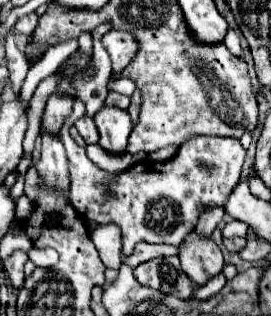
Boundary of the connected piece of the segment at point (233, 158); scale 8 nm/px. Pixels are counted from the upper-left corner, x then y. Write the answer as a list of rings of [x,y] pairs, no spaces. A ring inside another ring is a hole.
[[[76,100],[70,118],[62,128],[62,142],[70,160],[70,198],[74,208],[86,218],[104,224],[116,224],[122,230],[124,256],[132,254],[138,242],[160,242],[178,246],[184,236],[196,226],[200,212],[208,204],[224,206],[228,192],[238,184],[246,150],[238,138],[216,138],[216,136],[192,136],[188,138],[178,154],[168,162],[142,160],[122,172],[104,172],[96,168],[70,136],[70,126],[85,116],[86,109]]]

